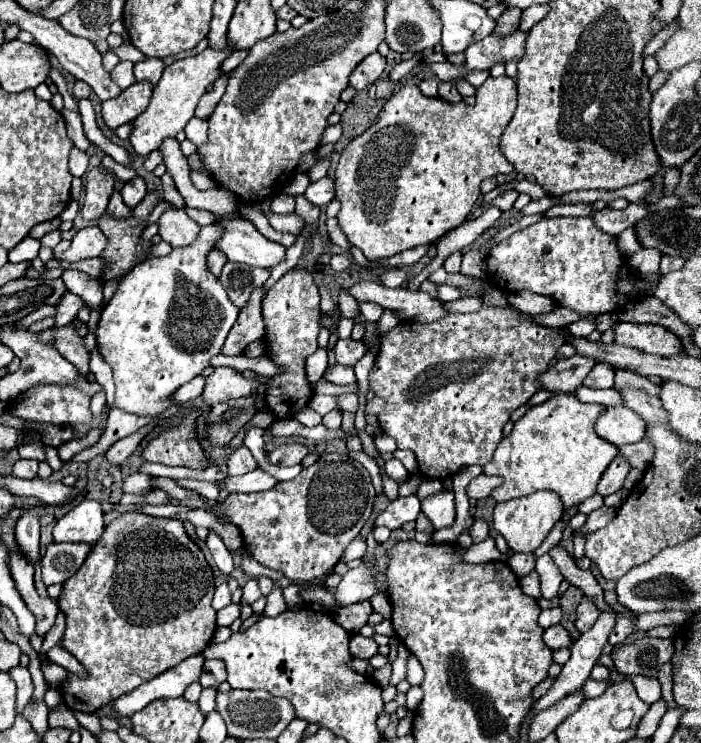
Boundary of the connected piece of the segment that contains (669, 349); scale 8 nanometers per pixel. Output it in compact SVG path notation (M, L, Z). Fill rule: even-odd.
M622 322L622 328L616 328L618 344L634 346L650 354L658 356L672 356L678 352L678 336L670 332L664 326L658 324L634 324L634 322Z

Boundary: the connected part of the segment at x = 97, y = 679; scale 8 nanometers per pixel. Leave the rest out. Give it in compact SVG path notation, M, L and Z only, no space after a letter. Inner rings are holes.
M128 512L112 520L88 552L82 568L64 582L58 598L58 606L66 614L62 648L74 654L88 670L88 678L72 674L68 684L72 692L66 690L66 684L60 688L66 706L92 714L98 706L170 670L188 656L202 654L216 632L216 610L210 606L214 588L212 568L200 546L186 534L182 520L156 518L142 512Z

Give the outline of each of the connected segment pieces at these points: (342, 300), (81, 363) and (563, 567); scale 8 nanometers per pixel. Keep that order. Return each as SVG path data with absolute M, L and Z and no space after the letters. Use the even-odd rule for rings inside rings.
M345 289L339 290L338 307L342 316L349 319L354 319L360 312L357 301Z
M68 324L56 330L56 348L60 354L72 362L84 376L88 374L88 362L90 362L90 352L82 346L82 338L76 334L76 330Z
M556 544L556 546L550 550L550 556L552 556L552 560L556 562L556 566L560 568L564 580L568 580L570 584L578 586L586 596L594 598L596 606L598 606L602 612L612 610L612 608L606 604L604 594L602 594L602 588L600 588L600 584L596 582L596 578L592 576L592 572L590 572L590 570L580 570L580 568L576 566L574 558L566 552L564 546Z

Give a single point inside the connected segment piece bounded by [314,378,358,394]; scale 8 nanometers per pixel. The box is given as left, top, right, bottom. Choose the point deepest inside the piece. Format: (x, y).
(323, 387)

